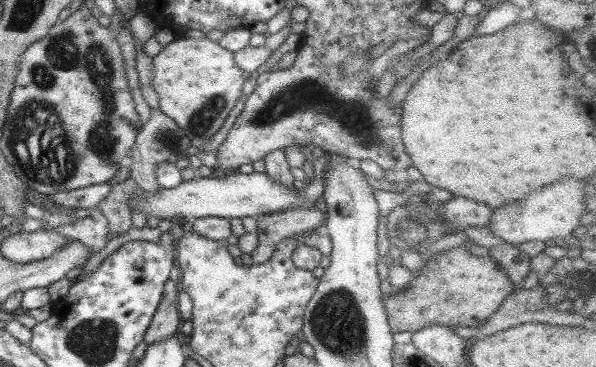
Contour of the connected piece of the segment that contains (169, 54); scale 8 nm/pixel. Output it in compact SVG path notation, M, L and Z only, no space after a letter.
M208 37L174 39L152 61L152 88L159 94L159 109L187 132L190 146L197 148L222 128L230 110L244 97L244 82L252 75L238 68L232 50Z

